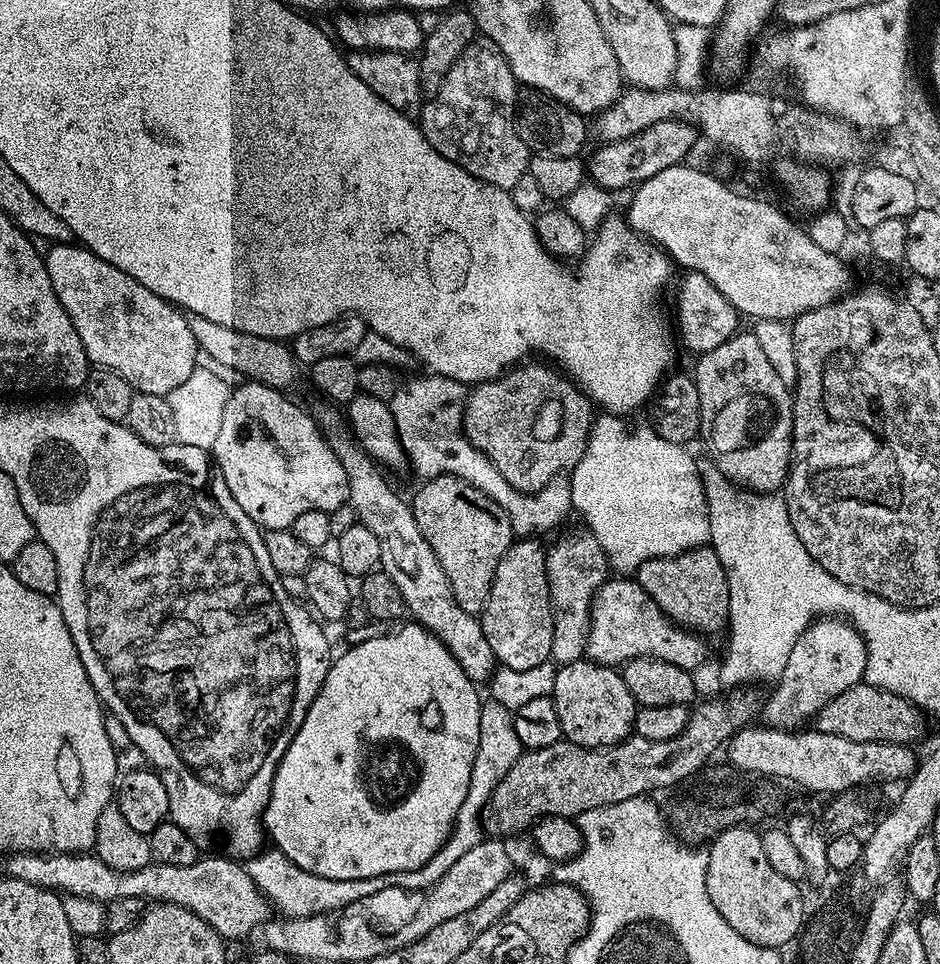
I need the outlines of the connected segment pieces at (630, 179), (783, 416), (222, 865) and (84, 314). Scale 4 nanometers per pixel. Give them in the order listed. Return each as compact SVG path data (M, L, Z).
M685 121L656 122L632 137L601 143L600 149L593 154L592 161L590 159L587 161L586 172L591 183L599 187L609 190L628 187L631 189L646 178L654 178L654 174L659 174L662 170L670 170L670 166L685 163L696 144L696 138L698 139L697 128Z
M752 330L737 331L735 336L731 336L722 346L714 346L714 350L703 353L696 364L694 379L698 386L698 402L700 403L700 436L708 439L708 448L711 459L715 460L718 470L727 476L733 484L744 490L751 490L756 494L776 494L783 489L787 479L788 470L792 467L792 392L790 388L782 384L778 378L777 371L770 366L769 359L766 358L765 351L762 350L761 343L756 339Z
M14 852L7 857L4 868L9 877L34 886L50 888L57 894L85 896L107 902L118 898L138 898L145 902L178 904L198 914L225 941L240 940L257 931L270 919L270 901L254 886L247 867L227 855L201 855L190 866L147 864L142 870L119 872L95 854L45 854L43 852Z
M76 242L52 244L48 253L44 255L44 265L46 266L46 274L50 274L50 286L54 286L54 294L58 294L58 302L62 302L62 310L66 310L66 314L70 314L70 322L74 322L74 330L78 330L78 338L82 338L82 346L93 365L109 368L122 374L122 378L126 378L126 382L130 382L130 386L136 392L158 394L159 396L167 396L174 390L174 386L178 386L180 383L186 382L186 378L190 378L192 371L197 368L196 354L198 349L194 342L194 334L190 334L187 315L175 304L162 299L158 294L154 294L154 290L146 290L146 286L142 286L142 282L138 282L134 278L130 278L130 274L118 270L118 266L110 266L110 262L98 258L98 254L94 254Z

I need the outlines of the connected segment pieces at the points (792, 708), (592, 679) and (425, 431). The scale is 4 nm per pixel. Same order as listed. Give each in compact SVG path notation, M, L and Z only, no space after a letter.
M844 618L813 619L794 642L794 650L790 650L790 658L786 658L786 666L775 681L772 697L763 701L763 723L783 730L799 729L803 725L800 723L815 718L826 702L861 683L865 670L866 644L857 628Z
M587 658L561 664L556 669L551 697L558 710L558 722L562 722L563 739L571 744L583 748L609 748L633 735L638 705L615 667L596 664Z
M435 374L423 375L416 376L413 380L405 379L394 394L394 398L388 401L388 409L392 411L393 422L396 424L396 436L402 442L404 452L408 455L411 471L416 471L424 480L433 480L436 476L457 476L462 478L462 482L482 490L482 494L486 494L486 498L494 498L494 502L498 502L498 506L502 506L502 510L506 510L506 518L510 518L513 533L520 538L543 537L543 532L554 531L568 515L573 515L572 485L567 479L554 479L537 492L514 490L514 486L510 486L510 482L506 482L506 478L502 478L502 474L498 474L494 462L490 462L490 458L486 458L486 454L482 454L466 438L464 401L468 398L469 389L454 378Z

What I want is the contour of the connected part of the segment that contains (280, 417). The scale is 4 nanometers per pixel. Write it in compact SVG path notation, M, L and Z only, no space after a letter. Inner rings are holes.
M245 382L228 393L226 410L222 410L222 426L218 426L218 438L210 449L234 502L246 510L246 514L261 529L291 529L294 518L305 510L322 510L329 513L348 503L348 479L342 462L333 456L323 435L318 434L315 419L310 418L281 389L265 384Z

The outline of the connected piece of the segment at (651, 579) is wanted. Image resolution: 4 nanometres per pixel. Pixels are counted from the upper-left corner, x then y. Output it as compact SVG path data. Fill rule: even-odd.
M710 547L692 548L677 556L659 556L642 562L634 573L637 584L654 598L656 605L675 624L697 634L709 634L725 627L730 606L730 586L726 582L726 570L718 562L718 554Z

